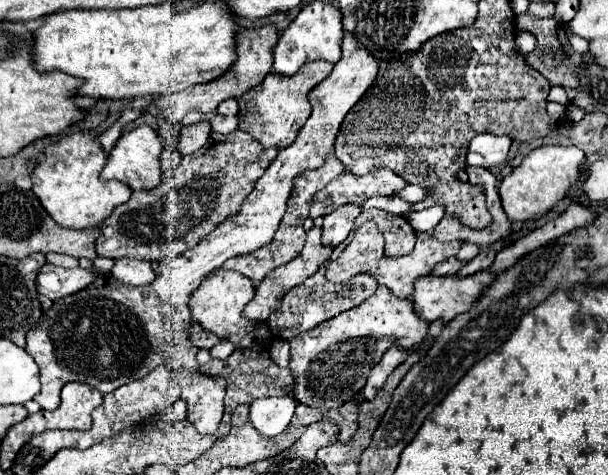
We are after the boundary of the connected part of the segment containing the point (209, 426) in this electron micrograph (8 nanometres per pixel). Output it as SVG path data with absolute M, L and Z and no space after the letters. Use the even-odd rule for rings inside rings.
M349 32L343 38L341 50L343 54L333 66L333 72L309 92L313 112L299 130L297 140L277 154L267 172L257 180L255 190L243 202L239 214L227 218L183 256L161 262L159 276L151 284L127 286L117 282L113 276L99 278L91 286L53 302L41 322L27 332L25 350L41 370L41 392L33 400L43 410L55 410L59 406L61 388L69 380L89 384L101 394L107 394L131 380L143 378L163 364L181 386L181 398L189 404L187 418L193 426L201 434L213 434L217 430L223 418L227 382L219 376L205 376L199 372L198 348L187 340L187 328L191 322L189 298L203 278L219 268L227 258L249 254L273 240L273 234L285 214L287 198L293 190L293 178L303 170L319 168L325 162L325 156L333 152L333 142L345 114L373 84L379 68L377 58L373 58L373 54Z

